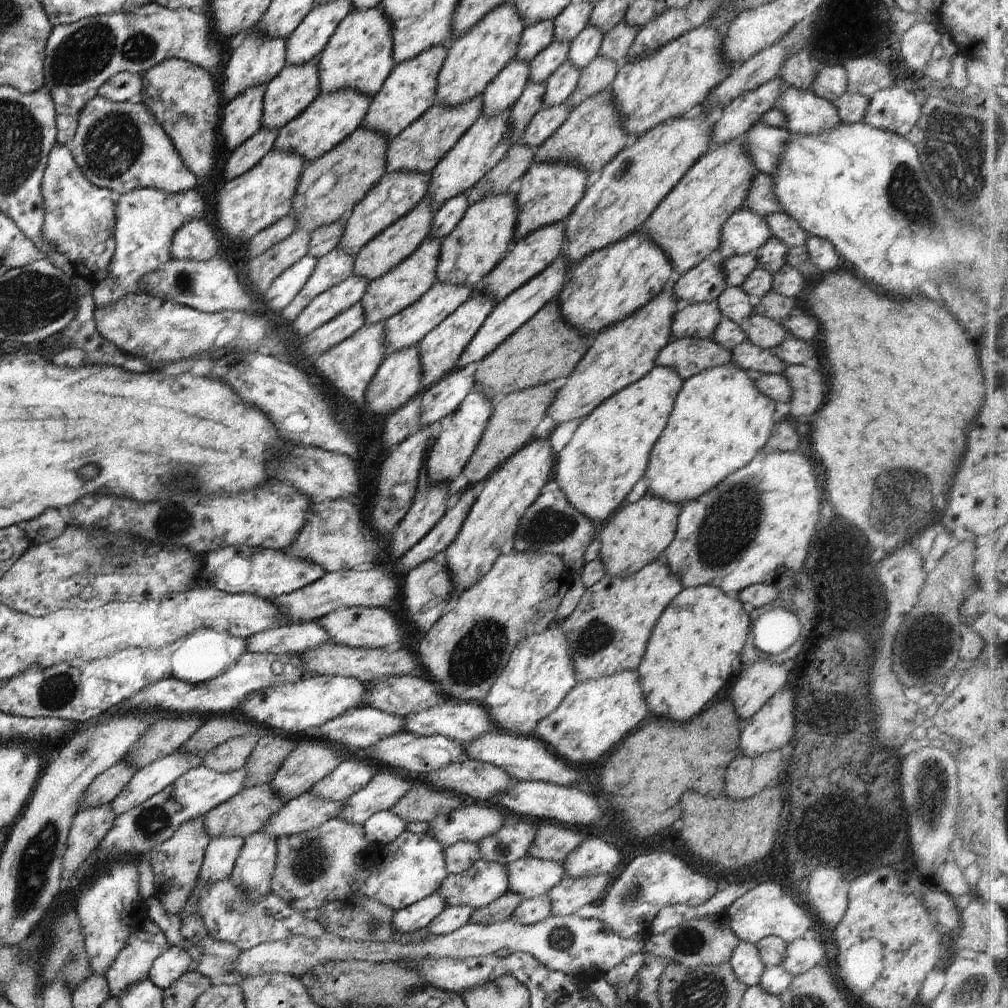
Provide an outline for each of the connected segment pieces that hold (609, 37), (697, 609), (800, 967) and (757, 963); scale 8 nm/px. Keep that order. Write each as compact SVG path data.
M625 22L618 23L608 34L603 36L597 56L621 64L630 50L637 32L636 27L631 27Z
M712 585L683 588L664 609L648 639L642 662L637 668L642 694L647 709L656 716L687 723L701 713L708 702L728 684L736 668L732 660L742 652L750 630L749 614L743 604L730 594Z
M797 938L787 945L782 966L793 976L807 973L813 966L823 963L818 939Z
M738 943L729 960L736 978L747 987L759 984L765 966L760 958L758 947L752 943Z

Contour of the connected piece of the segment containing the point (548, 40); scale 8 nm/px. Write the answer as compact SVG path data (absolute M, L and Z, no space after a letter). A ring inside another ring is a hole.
M547 20L527 26L517 44L515 58L529 63L537 54L554 42L553 21Z

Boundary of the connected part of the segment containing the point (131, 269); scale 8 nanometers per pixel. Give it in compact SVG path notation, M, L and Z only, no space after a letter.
M136 189L115 197L115 201L115 253L108 265L108 277L93 288L96 307L110 305L130 293L142 293L143 276L171 259L170 247L180 226L206 216L204 200L196 189L176 194L160 189Z

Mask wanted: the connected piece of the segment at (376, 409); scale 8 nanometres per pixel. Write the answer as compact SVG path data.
M417 346L397 350L385 356L380 366L374 373L374 378L368 383L365 392L365 406L367 405L374 414L386 416L404 406L412 397L423 390L421 386L421 364Z

